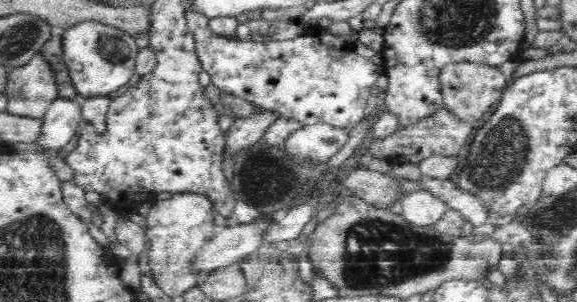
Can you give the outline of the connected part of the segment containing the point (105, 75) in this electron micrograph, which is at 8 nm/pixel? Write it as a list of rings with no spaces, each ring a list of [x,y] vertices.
[[[81,20],[61,31],[62,51],[73,85],[83,98],[89,95],[109,94],[136,78],[135,65],[140,48],[134,35],[99,20]]]

